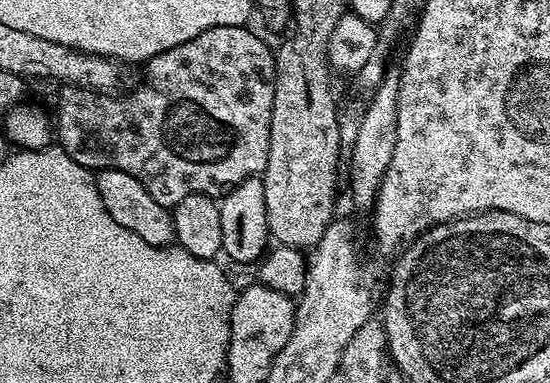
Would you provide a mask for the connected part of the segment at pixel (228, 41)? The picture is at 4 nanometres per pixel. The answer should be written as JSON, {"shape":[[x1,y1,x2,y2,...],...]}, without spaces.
{"shape":[[216,26,212,30,204,30,204,34,196,34,188,42,180,46,172,46,172,50,164,50,151,60,145,61,146,73,142,76,142,85,131,90,127,96,93,92,87,88,66,86,61,89,62,97,58,100,58,120,56,116,56,140,73,160,80,166,91,170,111,168,124,170,124,174,132,174,160,206,174,209,188,194,205,194,217,197,223,190,229,190,235,184,244,182,250,176,261,177,268,162,268,142,272,126,272,102,274,101,274,54,275,49,269,48,254,32,249,32,246,26]]}

